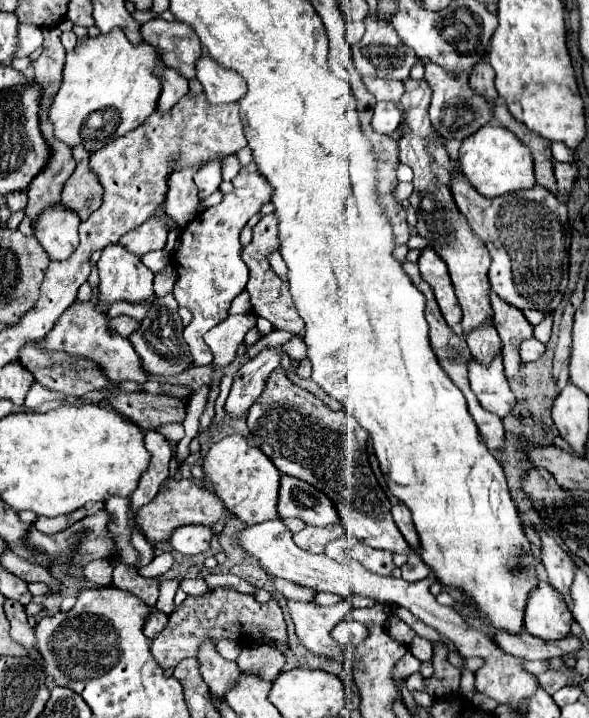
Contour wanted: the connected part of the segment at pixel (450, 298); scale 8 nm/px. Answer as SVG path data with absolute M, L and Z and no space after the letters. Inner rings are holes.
M426 246L422 250L422 254L420 254L418 266L420 266L422 278L434 290L434 296L438 300L438 306L442 310L442 316L444 316L446 324L448 326L458 324L462 320L462 310L458 306L458 300L456 300L456 294L454 294L454 288L452 288L446 264L442 262L442 258L430 246Z

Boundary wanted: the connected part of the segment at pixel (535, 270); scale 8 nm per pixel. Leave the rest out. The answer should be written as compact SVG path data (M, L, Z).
M454 174L450 190L472 232L486 244L490 252L492 264L488 270L488 280L492 290L520 310L534 308L544 314L554 312L562 302L568 284L568 252L572 230L568 224L566 204L538 184L530 190L516 190L498 198L486 198L458 174Z

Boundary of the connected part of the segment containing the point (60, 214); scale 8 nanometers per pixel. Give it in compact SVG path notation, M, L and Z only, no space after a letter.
M52 204L36 220L34 236L52 260L64 260L78 246L80 218L64 204Z

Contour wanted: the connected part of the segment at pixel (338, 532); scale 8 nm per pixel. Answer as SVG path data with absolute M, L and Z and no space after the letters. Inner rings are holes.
M306 526L302 532L294 534L294 542L312 554L322 554L326 544L342 538L342 526Z

